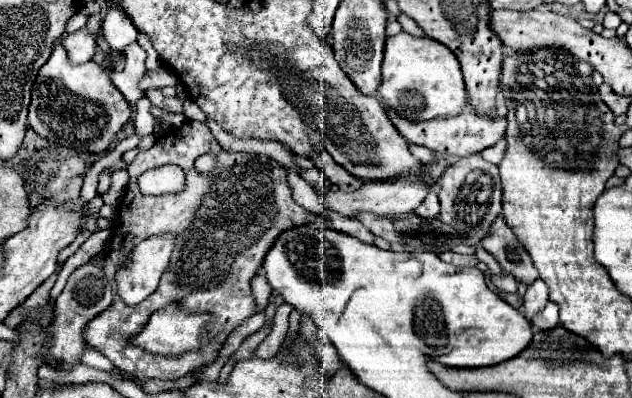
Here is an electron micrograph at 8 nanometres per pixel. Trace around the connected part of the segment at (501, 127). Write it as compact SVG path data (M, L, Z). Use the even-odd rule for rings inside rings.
M466 109L464 113L460 113L452 119L432 119L432 121L424 121L424 123L408 123L406 119L400 119L398 115L392 115L392 111L388 111L388 117L396 125L396 129L406 137L406 141L424 145L446 157L448 155L466 157L466 155L472 155L486 147L492 147L494 143L498 143L500 139L506 137L506 125L508 125L506 117L480 117L472 109Z

